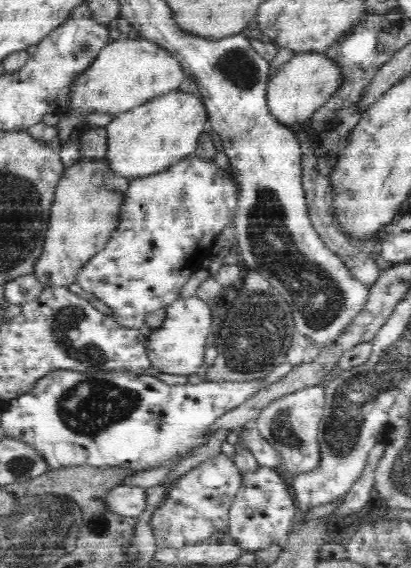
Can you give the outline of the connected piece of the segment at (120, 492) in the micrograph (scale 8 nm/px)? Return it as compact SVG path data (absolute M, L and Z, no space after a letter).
M132 485L118 486L106 499L112 511L136 519L148 506L148 488Z

